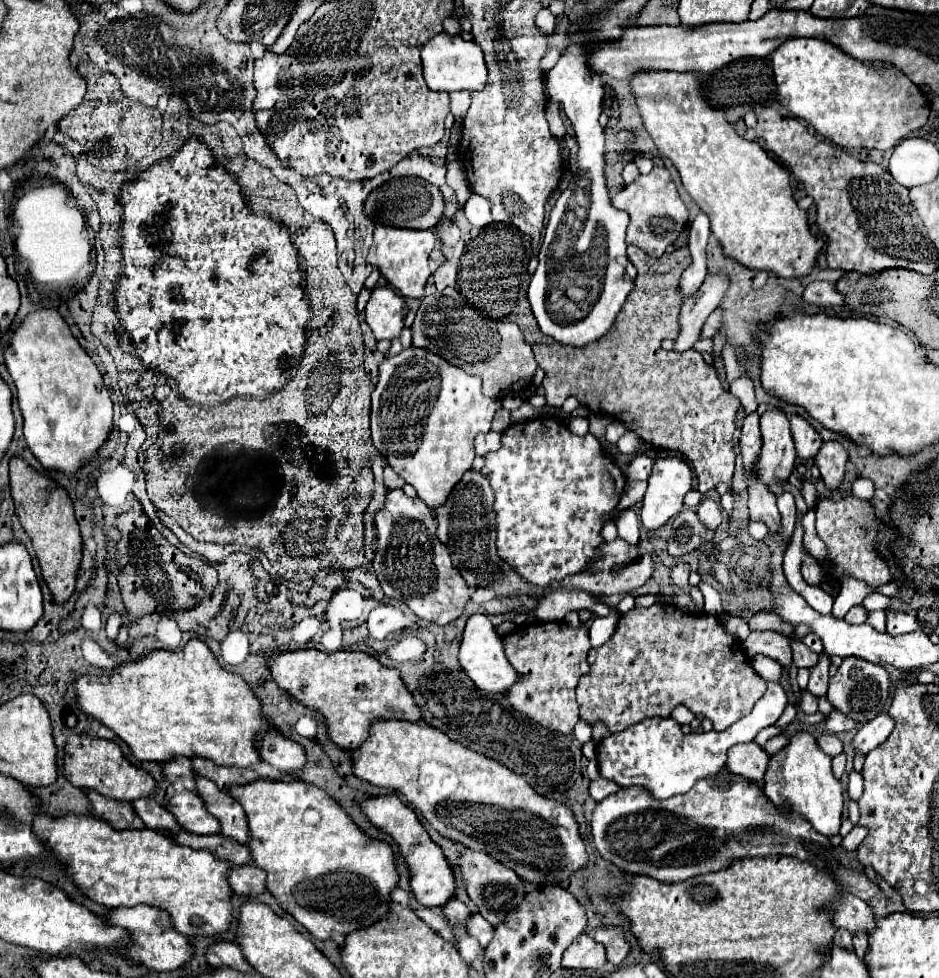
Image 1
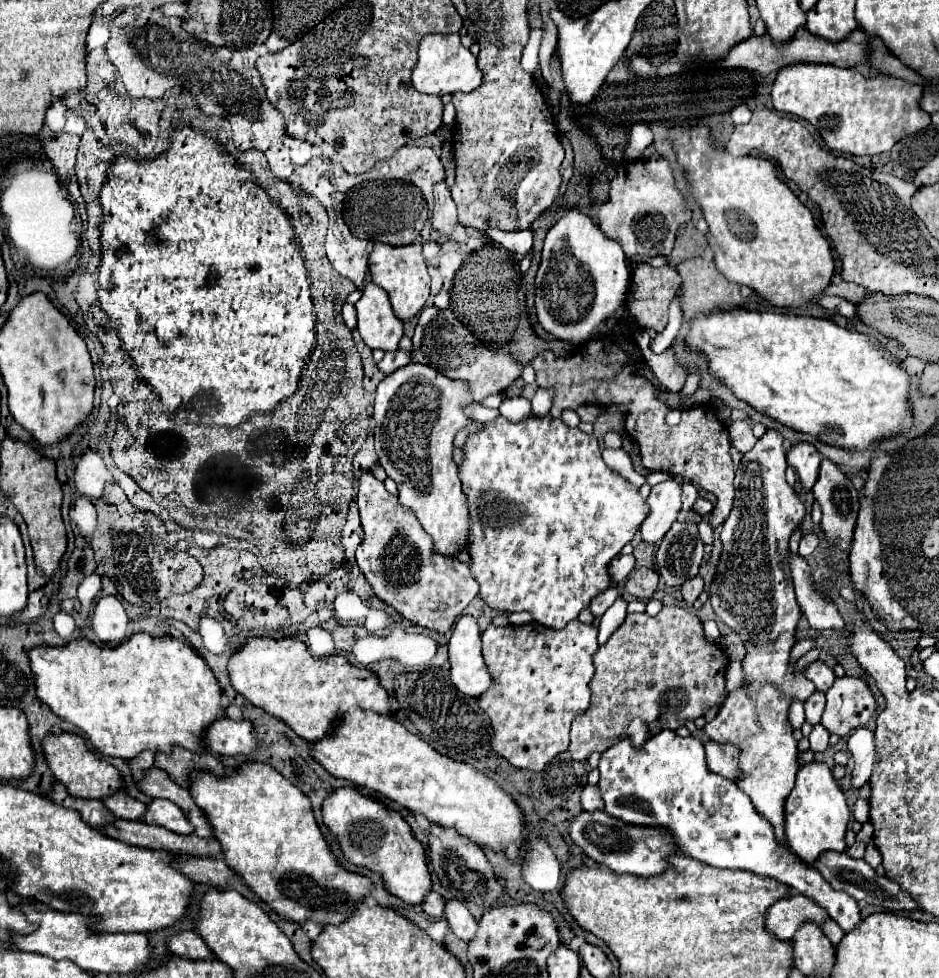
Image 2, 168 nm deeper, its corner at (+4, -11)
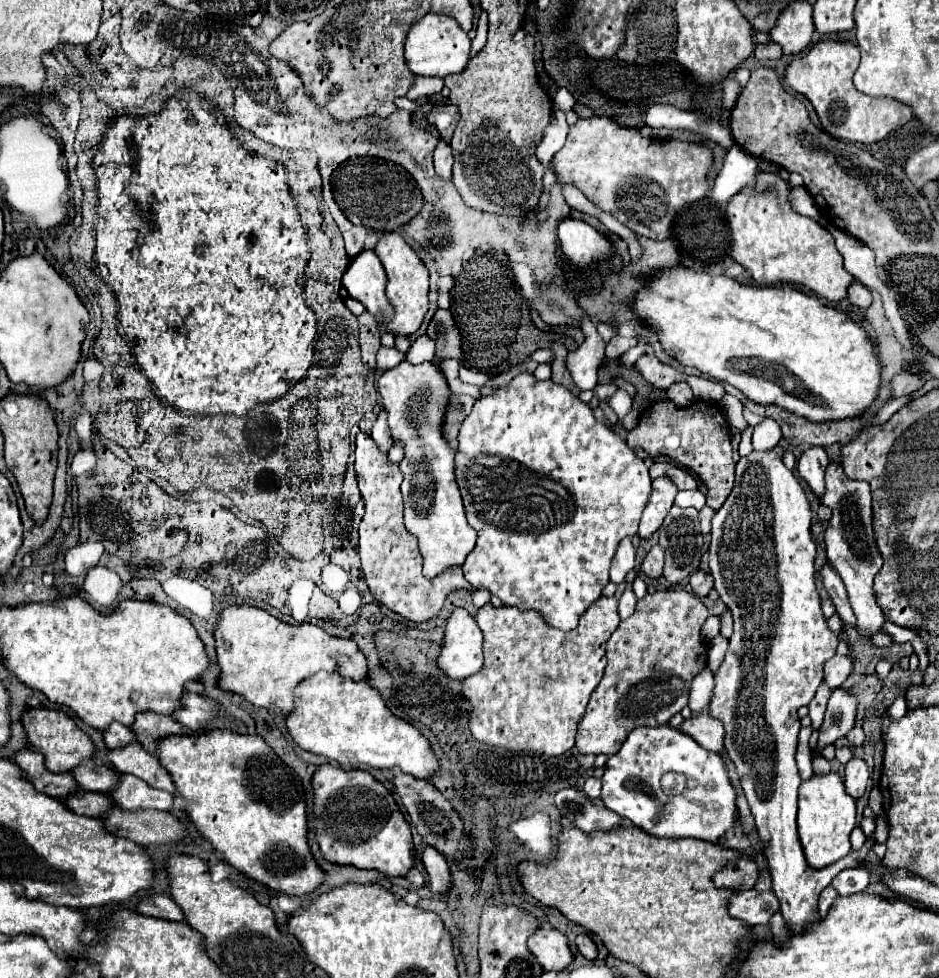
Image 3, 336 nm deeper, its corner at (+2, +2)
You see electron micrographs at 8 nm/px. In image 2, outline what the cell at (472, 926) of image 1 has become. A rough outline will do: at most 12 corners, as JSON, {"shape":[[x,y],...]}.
{"shape":[[446,902],[446,920],[452,932],[470,942],[476,920],[464,902]]}

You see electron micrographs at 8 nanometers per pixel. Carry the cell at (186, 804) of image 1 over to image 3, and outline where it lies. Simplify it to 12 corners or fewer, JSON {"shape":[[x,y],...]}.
{"shape":[[134,775],[108,793],[122,809],[168,811],[174,797]]}

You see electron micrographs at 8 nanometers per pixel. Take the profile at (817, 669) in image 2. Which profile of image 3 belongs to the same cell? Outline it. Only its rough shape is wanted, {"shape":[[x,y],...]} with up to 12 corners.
{"shape":[[834,655],[824,665],[824,683],[832,689],[852,673],[852,659]]}

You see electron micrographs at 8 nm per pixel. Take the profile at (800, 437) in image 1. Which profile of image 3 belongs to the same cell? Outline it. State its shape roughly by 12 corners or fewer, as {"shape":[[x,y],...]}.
{"shape":[[822,447],[806,449],[798,475],[820,499],[828,455]]}

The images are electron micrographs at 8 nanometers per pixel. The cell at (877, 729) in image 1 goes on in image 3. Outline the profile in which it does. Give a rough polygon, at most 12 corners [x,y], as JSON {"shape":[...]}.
{"shape":[[864,761],[846,765],[844,787],[854,799],[866,791],[870,771]]}

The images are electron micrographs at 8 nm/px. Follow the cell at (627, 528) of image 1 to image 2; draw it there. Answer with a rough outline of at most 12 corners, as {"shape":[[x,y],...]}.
{"shape":[[616,556],[610,564],[612,584],[622,584],[634,570],[634,556]]}

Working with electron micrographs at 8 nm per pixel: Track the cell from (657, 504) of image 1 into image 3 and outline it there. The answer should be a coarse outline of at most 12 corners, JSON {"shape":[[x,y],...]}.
{"shape":[[668,477],[652,481],[638,535],[648,539],[674,505],[678,489]]}

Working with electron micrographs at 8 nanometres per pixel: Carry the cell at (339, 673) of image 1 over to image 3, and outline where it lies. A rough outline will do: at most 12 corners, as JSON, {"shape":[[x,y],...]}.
{"shape":[[250,605],[214,625],[218,687],[288,713],[316,671],[368,681],[354,641]]}

